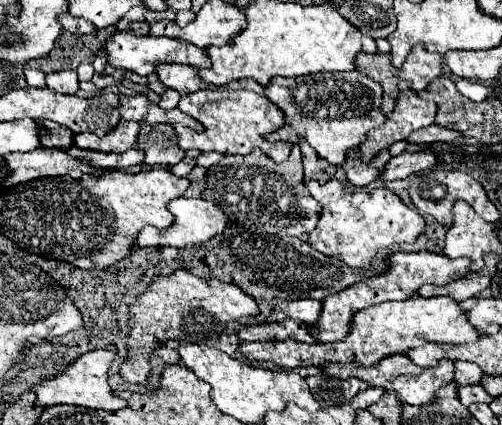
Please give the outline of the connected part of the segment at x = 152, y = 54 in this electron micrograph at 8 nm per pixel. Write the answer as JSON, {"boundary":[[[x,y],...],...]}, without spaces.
{"boundary":[[[115,32],[107,42],[105,42],[105,56],[107,64],[123,70],[131,70],[139,76],[149,76],[155,72],[157,64],[171,62],[171,64],[189,64],[195,68],[209,68],[209,56],[205,56],[203,48],[191,48],[191,44],[185,44],[181,40],[173,40],[167,36],[155,38],[155,36],[137,36],[131,40],[131,32]]]}

